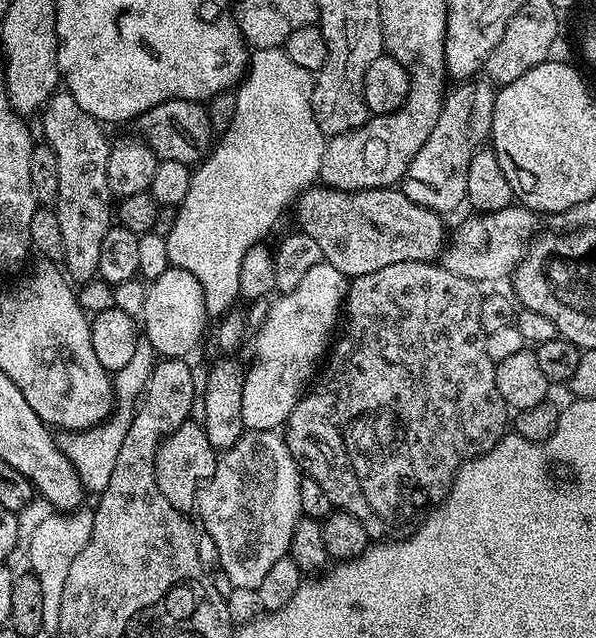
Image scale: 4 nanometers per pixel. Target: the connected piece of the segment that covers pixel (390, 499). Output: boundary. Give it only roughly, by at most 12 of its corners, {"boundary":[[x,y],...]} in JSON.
{"boundary":[[350,279],[287,418],[300,471],[409,537],[503,441],[481,290]]}

